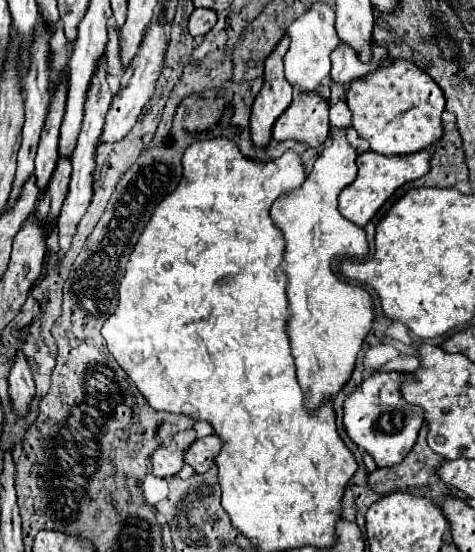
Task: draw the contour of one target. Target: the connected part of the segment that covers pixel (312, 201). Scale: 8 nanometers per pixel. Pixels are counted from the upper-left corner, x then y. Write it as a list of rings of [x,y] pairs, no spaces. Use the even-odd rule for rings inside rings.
[[[332,125],[330,139],[306,181],[298,191],[282,195],[272,207],[272,221],[284,233],[286,241],[282,263],[288,279],[286,335],[290,339],[298,383],[308,397],[310,409],[318,407],[324,399],[332,399],[350,379],[356,355],[376,317],[370,293],[360,285],[344,283],[334,271],[340,259],[362,261],[368,255],[364,229],[350,223],[338,211],[338,195],[356,177],[358,153],[348,141],[348,129]]]

